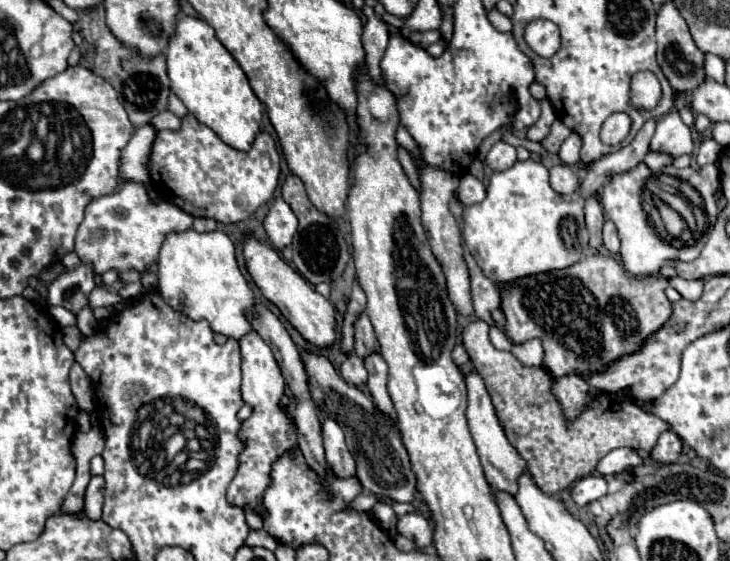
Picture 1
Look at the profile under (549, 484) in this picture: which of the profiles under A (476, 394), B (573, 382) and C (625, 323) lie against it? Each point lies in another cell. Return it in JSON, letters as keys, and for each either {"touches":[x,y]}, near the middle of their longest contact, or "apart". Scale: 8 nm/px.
{"A":{"touches":[498,419]},"B":{"touches":[562,404]},"C":{"touches":[548,371]}}

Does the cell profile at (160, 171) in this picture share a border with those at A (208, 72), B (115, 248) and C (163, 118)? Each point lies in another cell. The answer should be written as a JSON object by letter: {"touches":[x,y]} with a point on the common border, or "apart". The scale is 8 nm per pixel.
{"A":{"touches":[220,137]},"B":{"touches":[178,207]},"C":{"touches":[171,129]}}

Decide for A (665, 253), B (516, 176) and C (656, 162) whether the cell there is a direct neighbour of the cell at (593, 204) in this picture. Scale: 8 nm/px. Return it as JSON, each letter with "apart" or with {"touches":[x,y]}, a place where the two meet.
{"A":{"touches":[602,206]},"B":{"touches":[586,226]},"C":"apart"}

